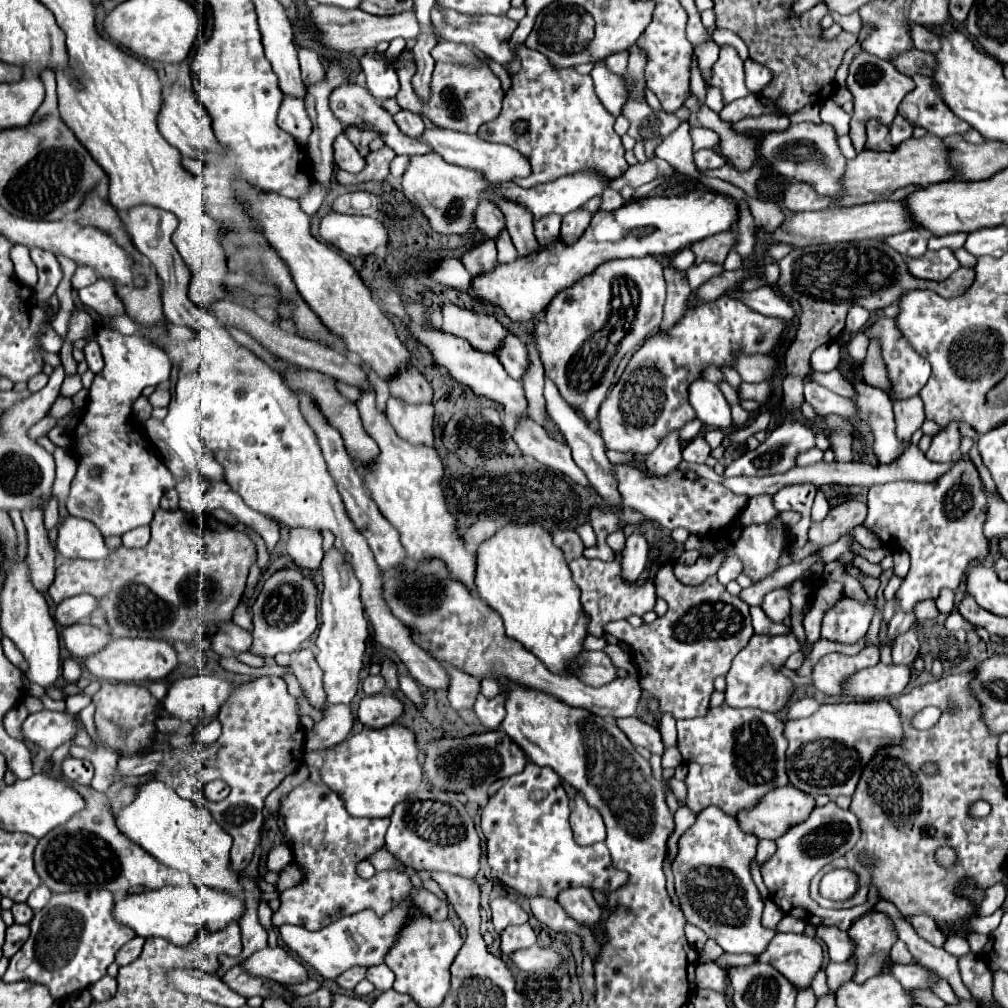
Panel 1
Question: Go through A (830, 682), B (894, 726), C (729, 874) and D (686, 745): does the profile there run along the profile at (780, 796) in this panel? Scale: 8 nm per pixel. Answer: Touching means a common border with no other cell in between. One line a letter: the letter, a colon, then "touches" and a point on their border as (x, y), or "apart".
A: apart
B: touches (800, 790)
C: touches (744, 830)
D: touches (760, 798)

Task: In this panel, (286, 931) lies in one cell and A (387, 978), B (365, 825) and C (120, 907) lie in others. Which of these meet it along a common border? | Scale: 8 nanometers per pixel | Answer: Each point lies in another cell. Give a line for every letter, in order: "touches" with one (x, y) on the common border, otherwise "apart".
A: touches (376, 964)
B: touches (346, 915)
C: apart

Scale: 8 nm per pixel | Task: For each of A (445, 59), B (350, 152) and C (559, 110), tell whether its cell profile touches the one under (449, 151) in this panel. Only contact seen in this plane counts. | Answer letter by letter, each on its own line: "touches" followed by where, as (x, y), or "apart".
A: touches (456, 131)
B: apart
C: touches (512, 147)

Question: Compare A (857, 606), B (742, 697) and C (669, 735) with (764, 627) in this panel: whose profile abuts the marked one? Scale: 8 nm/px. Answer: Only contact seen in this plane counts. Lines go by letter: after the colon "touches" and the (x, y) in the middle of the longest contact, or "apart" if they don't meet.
A: apart
B: touches (772, 634)
C: apart

